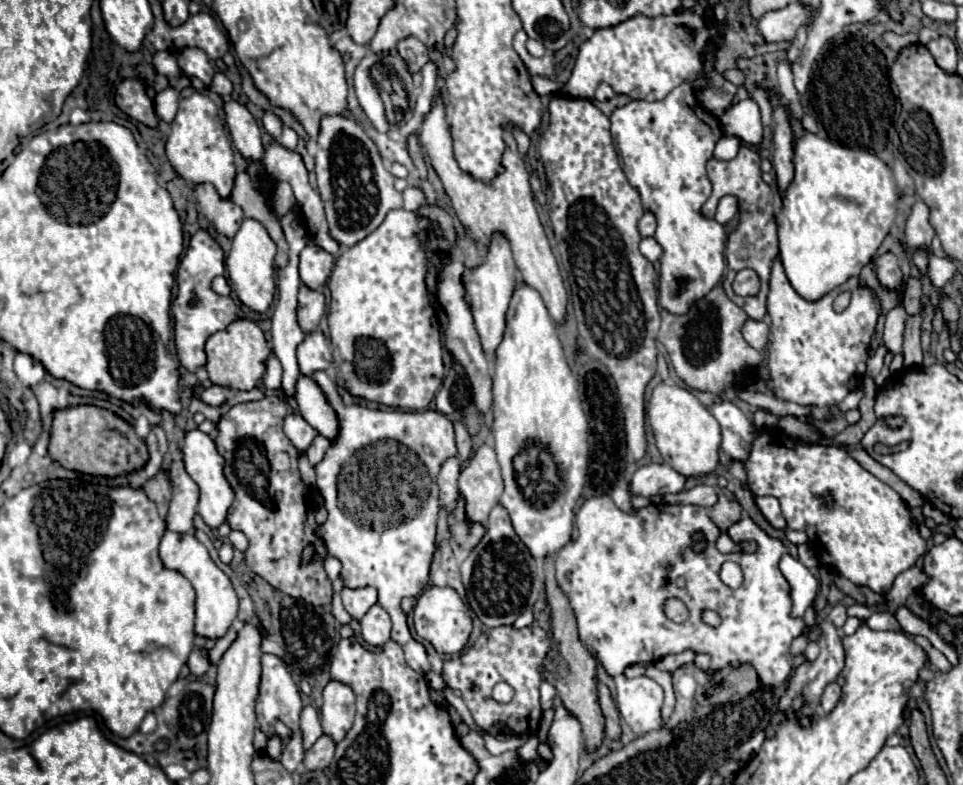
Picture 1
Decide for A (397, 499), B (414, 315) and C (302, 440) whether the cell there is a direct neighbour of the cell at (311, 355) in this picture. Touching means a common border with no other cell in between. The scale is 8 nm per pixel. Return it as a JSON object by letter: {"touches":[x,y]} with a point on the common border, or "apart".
{"A":{"touches":[319,370]},"B":{"touches":[331,350]},"C":"apart"}

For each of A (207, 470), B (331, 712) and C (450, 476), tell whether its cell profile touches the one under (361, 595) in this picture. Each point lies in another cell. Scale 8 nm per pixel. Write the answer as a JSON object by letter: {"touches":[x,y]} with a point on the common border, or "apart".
{"A":"apart","B":"apart","C":"apart"}

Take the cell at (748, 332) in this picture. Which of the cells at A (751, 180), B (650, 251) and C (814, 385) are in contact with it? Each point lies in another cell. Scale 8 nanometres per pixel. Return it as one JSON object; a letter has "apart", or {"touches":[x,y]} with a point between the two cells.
{"A":{"touches":[756,319]},"B":"apart","C":{"touches":[769,333]}}

